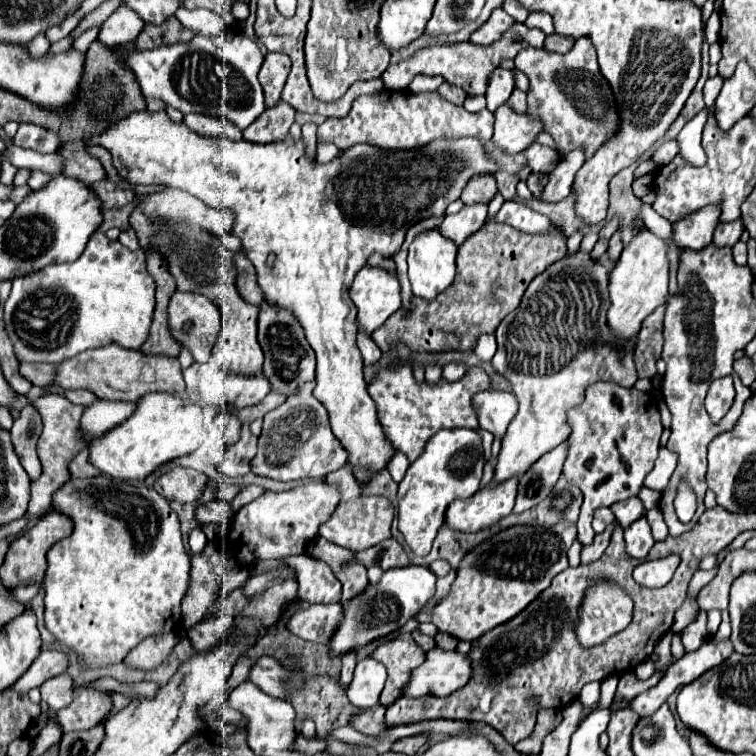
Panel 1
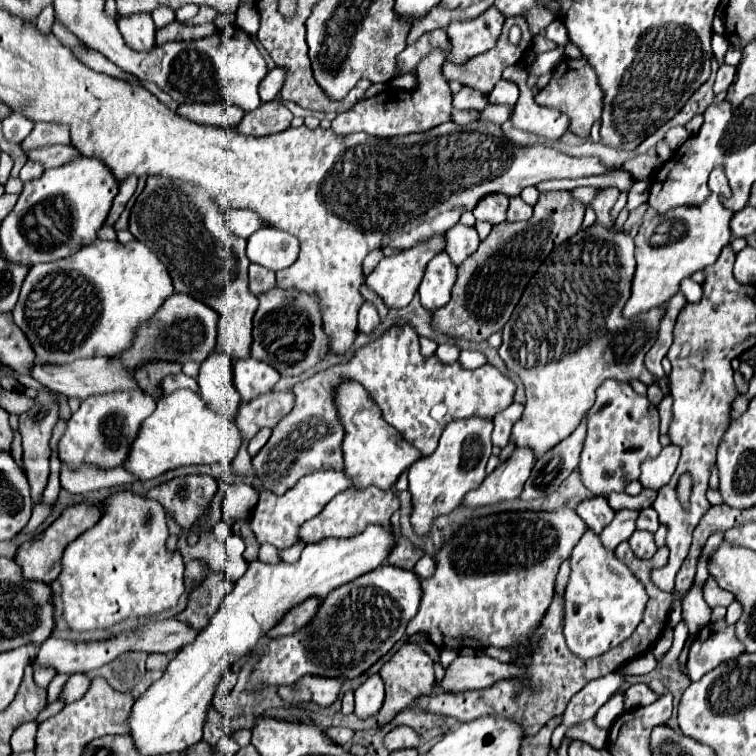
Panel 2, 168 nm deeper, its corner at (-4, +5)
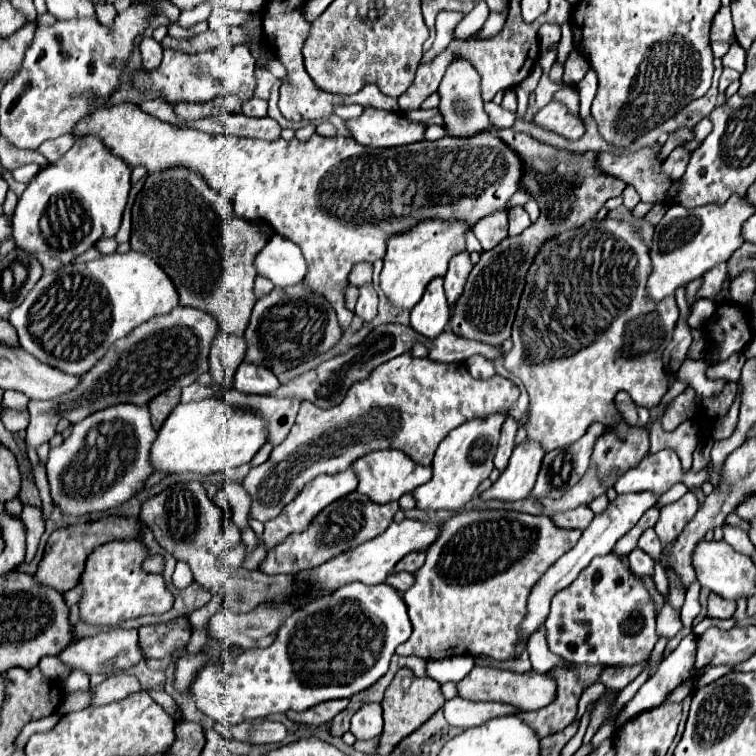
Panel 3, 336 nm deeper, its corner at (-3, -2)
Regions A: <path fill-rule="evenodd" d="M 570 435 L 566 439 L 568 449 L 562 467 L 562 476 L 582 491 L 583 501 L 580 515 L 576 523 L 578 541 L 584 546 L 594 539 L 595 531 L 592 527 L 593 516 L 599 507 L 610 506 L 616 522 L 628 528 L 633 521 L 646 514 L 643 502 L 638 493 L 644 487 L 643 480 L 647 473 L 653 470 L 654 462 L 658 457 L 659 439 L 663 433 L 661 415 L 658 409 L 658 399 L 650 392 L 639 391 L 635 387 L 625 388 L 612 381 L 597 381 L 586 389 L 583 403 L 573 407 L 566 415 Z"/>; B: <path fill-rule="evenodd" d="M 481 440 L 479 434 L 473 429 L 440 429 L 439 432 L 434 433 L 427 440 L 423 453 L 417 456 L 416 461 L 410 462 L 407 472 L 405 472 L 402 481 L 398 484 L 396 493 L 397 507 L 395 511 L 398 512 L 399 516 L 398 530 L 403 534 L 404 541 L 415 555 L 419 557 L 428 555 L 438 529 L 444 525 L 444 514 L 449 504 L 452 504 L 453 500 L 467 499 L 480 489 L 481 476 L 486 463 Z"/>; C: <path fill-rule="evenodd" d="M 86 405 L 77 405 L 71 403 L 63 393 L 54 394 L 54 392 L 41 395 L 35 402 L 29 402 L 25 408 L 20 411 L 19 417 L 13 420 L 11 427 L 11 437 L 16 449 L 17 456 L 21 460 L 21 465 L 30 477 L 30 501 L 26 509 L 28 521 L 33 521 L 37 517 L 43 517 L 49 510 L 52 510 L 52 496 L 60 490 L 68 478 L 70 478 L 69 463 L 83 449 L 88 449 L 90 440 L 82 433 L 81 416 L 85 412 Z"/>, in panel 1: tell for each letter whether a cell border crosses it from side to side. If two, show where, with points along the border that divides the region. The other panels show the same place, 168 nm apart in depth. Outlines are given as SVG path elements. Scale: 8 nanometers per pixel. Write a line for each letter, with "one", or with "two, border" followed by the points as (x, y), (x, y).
A: two, border (637, 496), (629, 496), (626, 499), (617, 500), (609, 505)
B: one
C: two, border (32, 402), (41, 417), (41, 431), (36, 445), (41, 472), (31, 481)

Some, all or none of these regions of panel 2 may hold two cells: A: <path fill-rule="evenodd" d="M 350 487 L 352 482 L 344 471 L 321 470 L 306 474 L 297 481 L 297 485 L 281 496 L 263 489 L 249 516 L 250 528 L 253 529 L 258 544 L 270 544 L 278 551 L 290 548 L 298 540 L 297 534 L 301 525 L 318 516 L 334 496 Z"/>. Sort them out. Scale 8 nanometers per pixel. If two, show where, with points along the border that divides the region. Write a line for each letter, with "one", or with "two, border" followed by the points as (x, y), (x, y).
A: one

